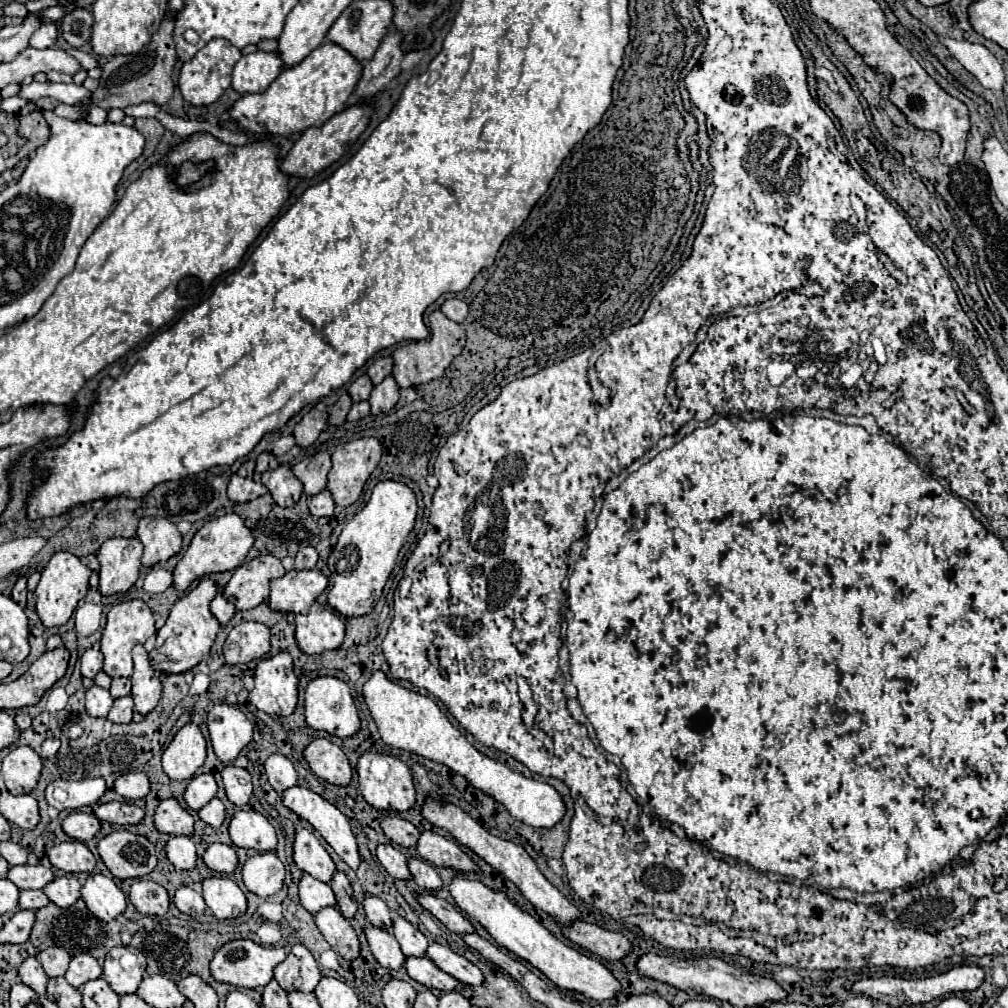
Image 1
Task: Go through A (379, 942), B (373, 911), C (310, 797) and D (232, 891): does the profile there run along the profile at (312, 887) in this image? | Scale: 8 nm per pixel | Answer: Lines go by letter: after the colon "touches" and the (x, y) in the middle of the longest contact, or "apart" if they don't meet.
A: apart
B: apart
C: apart
D: apart

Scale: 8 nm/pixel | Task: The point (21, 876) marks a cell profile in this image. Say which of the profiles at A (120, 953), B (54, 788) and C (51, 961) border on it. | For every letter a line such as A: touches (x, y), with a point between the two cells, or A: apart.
A: apart
B: apart
C: apart

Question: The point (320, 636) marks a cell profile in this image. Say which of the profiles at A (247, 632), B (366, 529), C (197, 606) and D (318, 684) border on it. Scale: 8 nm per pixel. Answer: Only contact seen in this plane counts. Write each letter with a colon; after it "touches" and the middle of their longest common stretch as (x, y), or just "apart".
A: apart
B: touches (336, 611)
C: apart
D: apart

